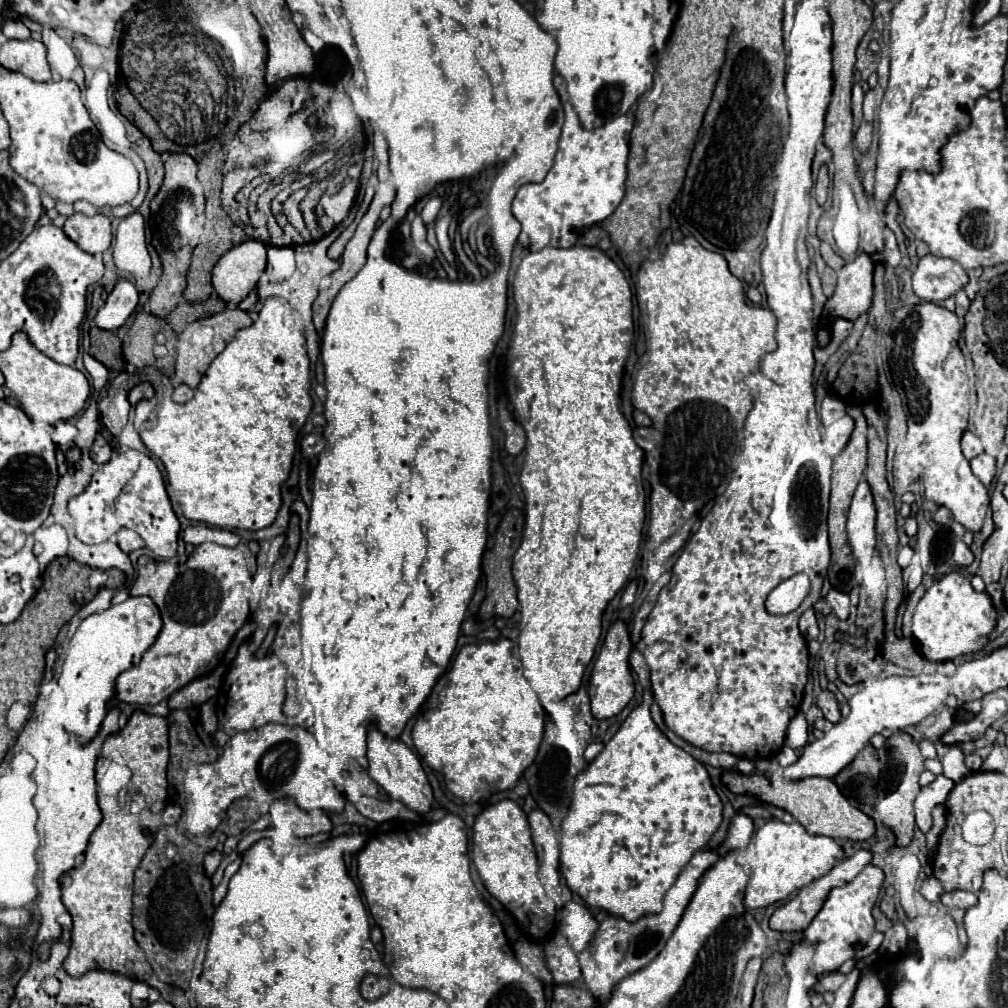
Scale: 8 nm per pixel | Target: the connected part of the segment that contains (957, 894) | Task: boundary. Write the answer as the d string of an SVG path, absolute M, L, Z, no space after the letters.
M955 890L955 892L945 892L941 896L941 902L949 908L957 906L957 908L967 910L969 906L973 906L977 902L977 896L973 892L967 892L967 890Z

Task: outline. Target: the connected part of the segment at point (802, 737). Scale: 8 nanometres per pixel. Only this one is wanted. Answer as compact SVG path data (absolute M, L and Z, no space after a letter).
M799 712L787 728L787 746L801 748L807 744L807 740L809 740L809 724L805 720L805 714Z

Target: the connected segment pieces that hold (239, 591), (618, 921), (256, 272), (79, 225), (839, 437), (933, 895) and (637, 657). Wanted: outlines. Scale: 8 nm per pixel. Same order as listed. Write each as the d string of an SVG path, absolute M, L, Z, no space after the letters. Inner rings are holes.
M203 542L195 546L183 564L141 556L137 562L137 580L129 592L153 598L161 610L163 628L141 662L117 678L115 698L141 706L157 704L161 698L208 673L223 660L231 638L249 616L249 588L251 572L245 566L243 552L237 548Z
M737 814L729 826L729 842L723 842L717 850L699 850L689 864L681 870L677 882L673 884L673 888L667 892L665 896L665 906L661 914L649 914L643 916L637 922L629 922L625 918L615 918L609 916L605 918L593 940L589 942L589 946L579 954L579 966L583 972L583 980L585 986L589 988L589 992L597 998L597 1000L607 1000L607 996L611 996L611 992L615 990L615 984L619 984L619 980L627 978L631 972L637 972L639 968L643 968L645 964L649 964L657 954L659 954L659 946L665 944L667 936L671 936L675 924L681 920L681 912L685 910L685 904L691 900L691 892L695 892L699 878L709 870L709 866L727 850L745 850L749 840L753 836L753 820L745 814ZM689 874L693 874L693 880L689 878Z
M245 240L223 254L213 268L213 288L225 302L239 304L257 286L267 264L267 246Z
M75 212L65 220L63 232L89 254L101 254L111 244L111 220L105 214L89 218Z
M843 416L843 418L839 418L837 422L833 422L831 426L827 426L823 430L823 442L831 446L833 454L839 454L845 448L853 428L855 428L853 418L851 416Z
M929 876L923 880L921 884L921 894L927 898L927 900L939 900L939 896L943 894L943 886L939 884L939 880L935 876Z
M632 650L629 657L629 664L636 676L639 678L638 681L645 689L651 689L650 683L650 671L646 665L643 654L639 650Z

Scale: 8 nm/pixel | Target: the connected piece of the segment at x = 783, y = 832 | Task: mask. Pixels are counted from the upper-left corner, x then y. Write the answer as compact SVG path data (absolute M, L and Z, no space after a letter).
M769 820L755 832L753 840L757 858L747 882L747 908L761 908L775 902L783 902L791 892L801 890L815 878L827 874L843 858L843 850L837 840L829 836L813 836L799 822L785 824L781 820Z

